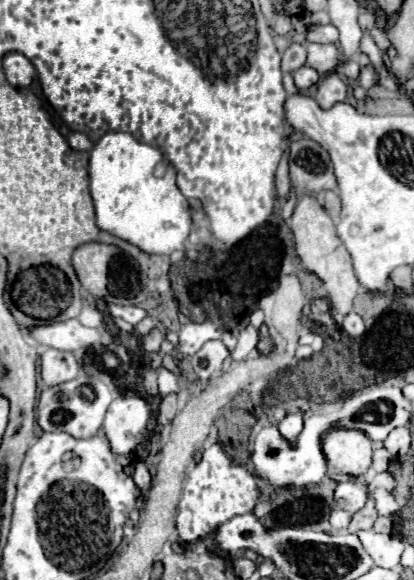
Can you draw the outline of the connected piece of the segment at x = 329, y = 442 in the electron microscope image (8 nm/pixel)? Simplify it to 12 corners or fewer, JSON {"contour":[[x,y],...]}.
{"contour":[[356,430],[324,436],[334,472],[364,476],[372,440]]}

